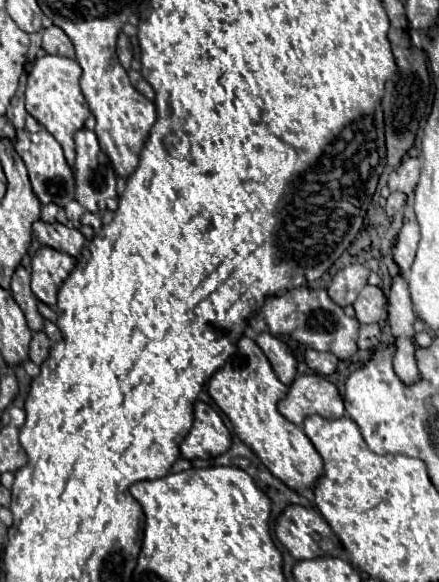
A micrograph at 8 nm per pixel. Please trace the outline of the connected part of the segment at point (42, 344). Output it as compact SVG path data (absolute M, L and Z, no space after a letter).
M44 331L34 333L32 335L32 343L30 343L30 361L36 363L36 365L42 365L50 355L50 347L52 347L52 343L46 337Z

